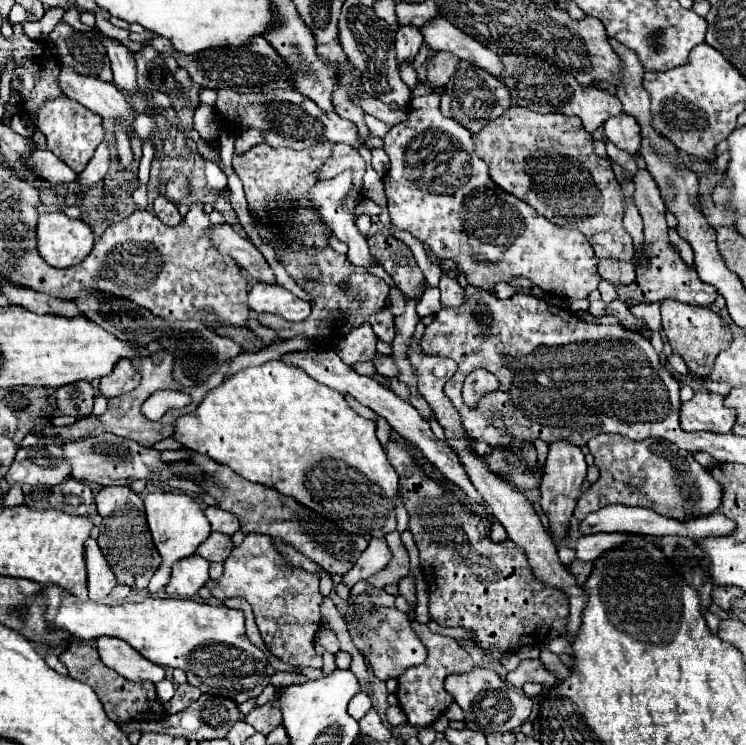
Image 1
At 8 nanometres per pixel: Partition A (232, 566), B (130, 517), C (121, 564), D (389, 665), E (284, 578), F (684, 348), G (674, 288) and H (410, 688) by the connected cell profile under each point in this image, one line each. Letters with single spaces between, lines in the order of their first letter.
A E
B C
D
F
G
H

